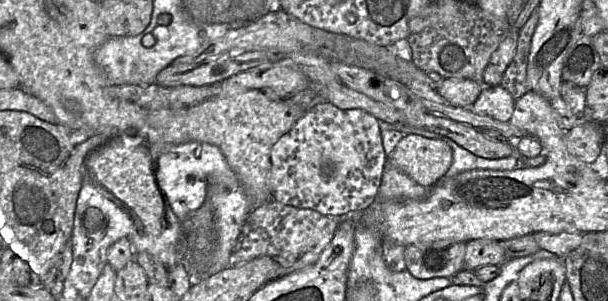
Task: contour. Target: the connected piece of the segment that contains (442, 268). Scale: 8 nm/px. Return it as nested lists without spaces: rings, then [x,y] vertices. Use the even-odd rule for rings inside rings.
[[[436,241],[406,247],[406,271],[414,278],[452,278],[464,270],[467,242]]]

